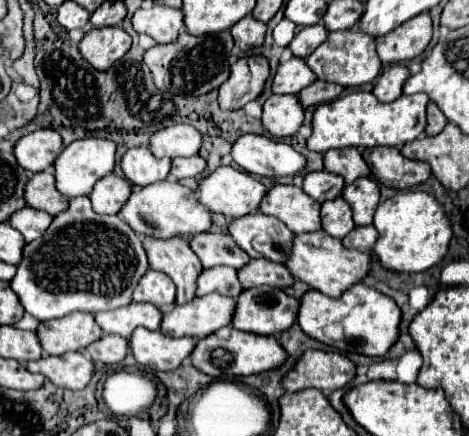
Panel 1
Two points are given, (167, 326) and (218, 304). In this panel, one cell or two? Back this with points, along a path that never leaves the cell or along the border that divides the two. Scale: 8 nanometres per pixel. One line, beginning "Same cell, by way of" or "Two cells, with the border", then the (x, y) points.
Same cell, by way of (195, 321)

